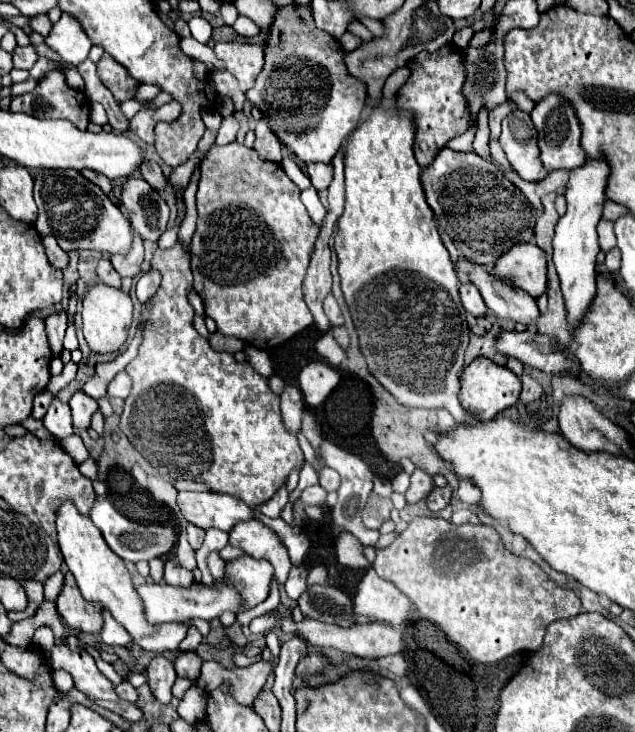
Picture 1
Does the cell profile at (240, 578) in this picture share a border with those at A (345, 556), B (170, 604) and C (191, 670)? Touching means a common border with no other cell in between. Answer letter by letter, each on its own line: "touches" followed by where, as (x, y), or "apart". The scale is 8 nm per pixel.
A: apart
B: touches (235, 590)
C: apart

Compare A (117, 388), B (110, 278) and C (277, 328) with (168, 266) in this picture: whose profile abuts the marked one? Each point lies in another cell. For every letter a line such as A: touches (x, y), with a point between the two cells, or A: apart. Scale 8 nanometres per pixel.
A: touches (131, 384)
B: apart
C: touches (191, 269)

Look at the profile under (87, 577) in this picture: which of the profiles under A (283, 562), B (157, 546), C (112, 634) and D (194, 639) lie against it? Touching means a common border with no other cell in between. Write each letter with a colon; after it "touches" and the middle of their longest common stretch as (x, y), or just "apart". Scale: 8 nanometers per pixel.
A: apart
B: touches (104, 540)
C: touches (119, 624)
D: touches (183, 638)

